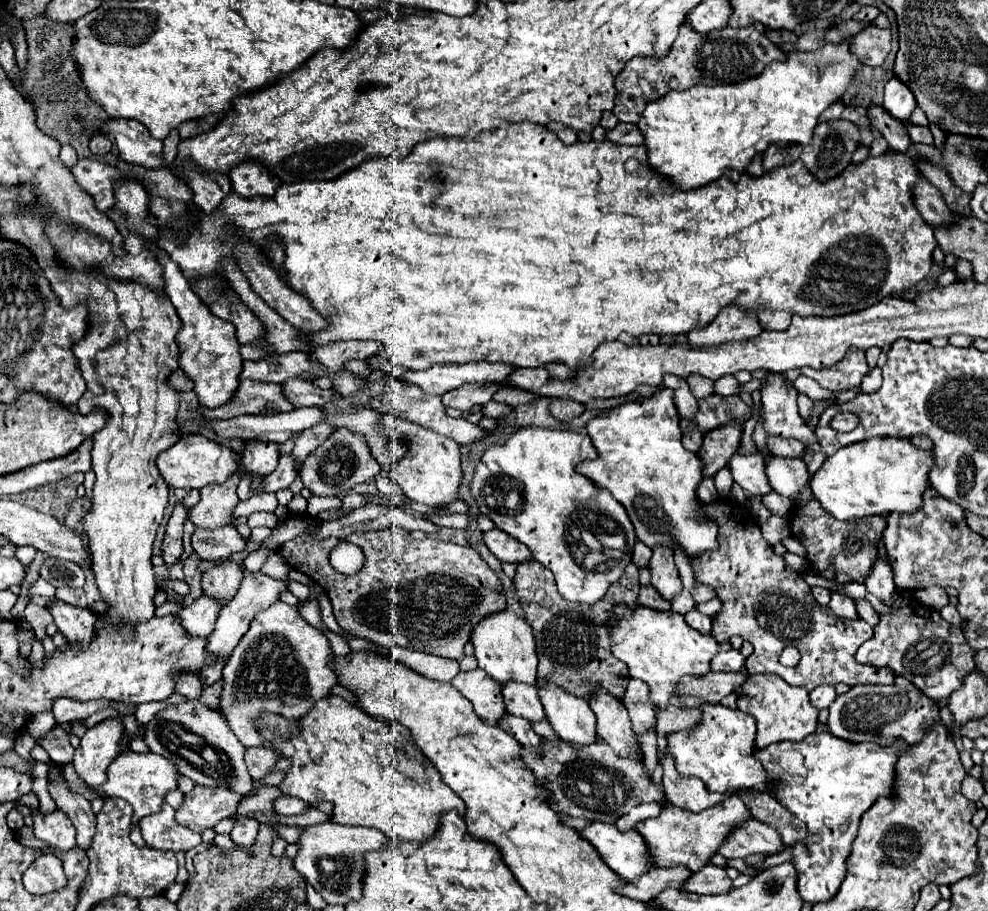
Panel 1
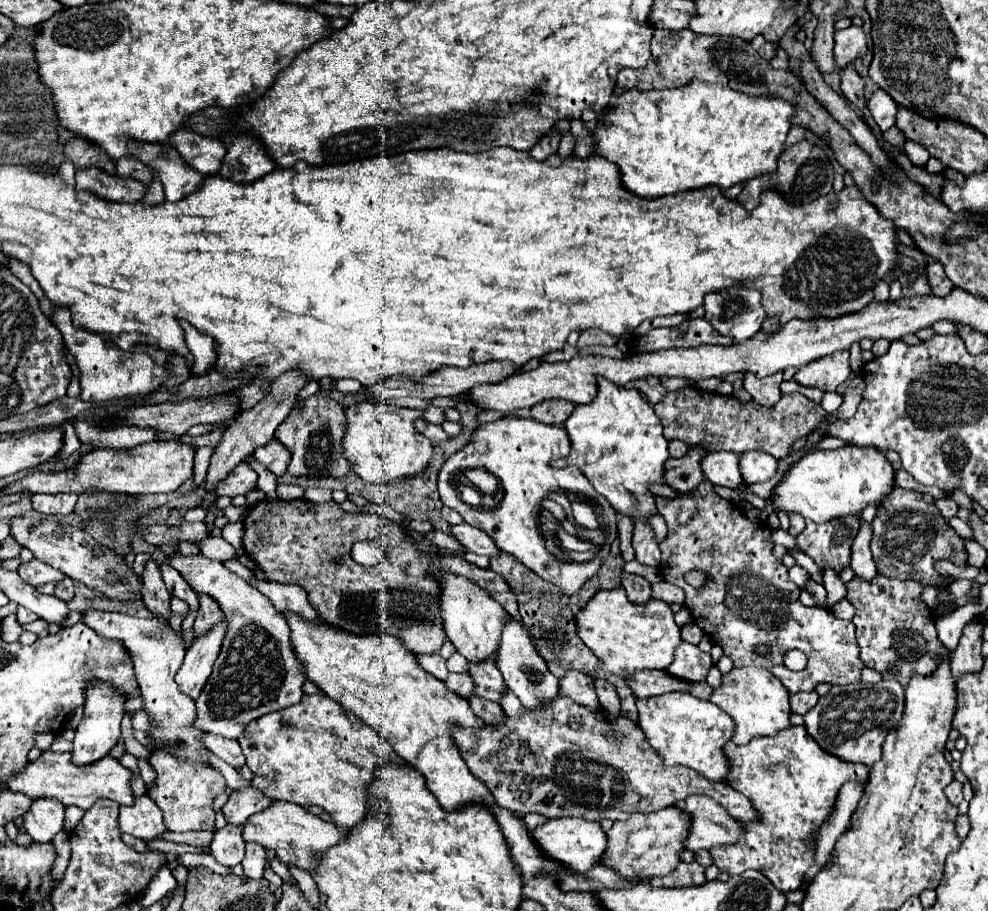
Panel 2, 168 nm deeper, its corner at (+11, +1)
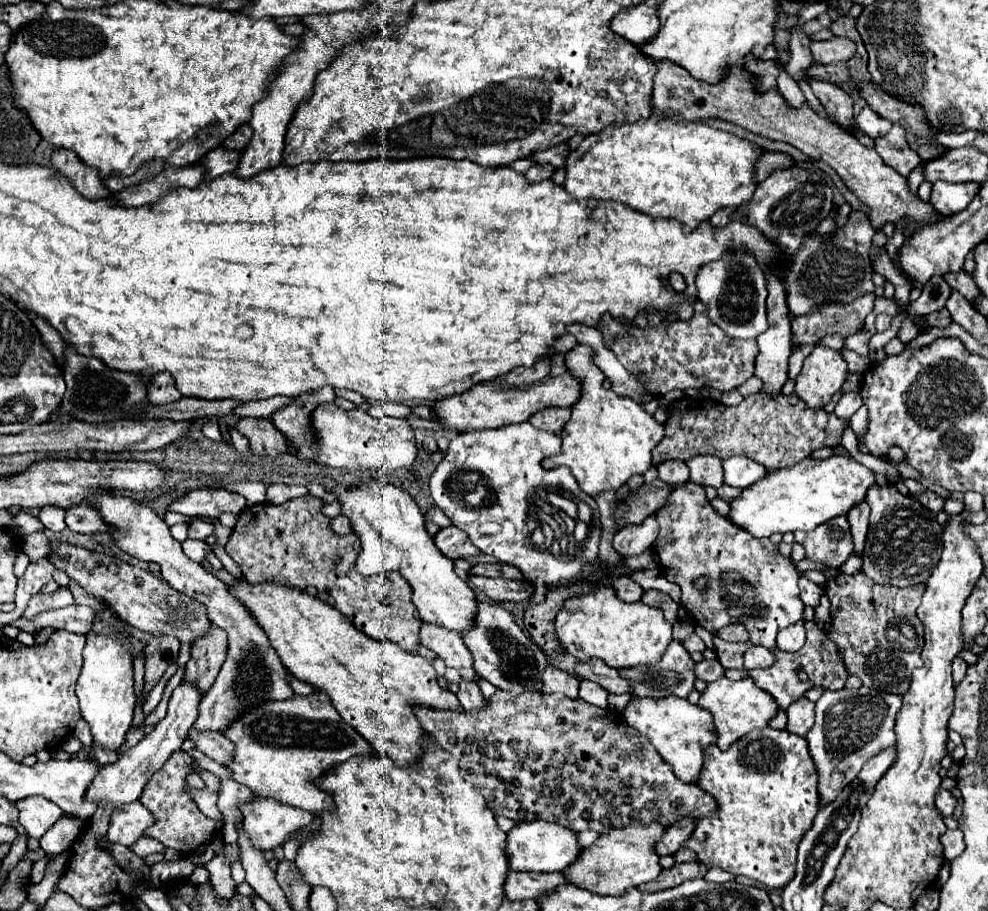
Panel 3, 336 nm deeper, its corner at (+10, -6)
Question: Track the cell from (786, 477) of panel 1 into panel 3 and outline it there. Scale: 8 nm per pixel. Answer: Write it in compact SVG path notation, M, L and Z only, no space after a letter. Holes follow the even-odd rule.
M730 457L722 461L722 467L724 467L724 483L740 489L754 485L768 473L762 465L750 461L748 457Z

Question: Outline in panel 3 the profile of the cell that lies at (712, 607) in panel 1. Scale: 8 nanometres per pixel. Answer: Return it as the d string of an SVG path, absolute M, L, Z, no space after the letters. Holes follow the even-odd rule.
M672 641L670 647L666 649L666 653L662 655L662 661L658 661L658 665L638 665L638 669L620 669L618 671L622 675L622 679L630 681L630 693L634 697L688 697L688 693L694 689L694 661L690 659L688 651L684 649L682 643Z

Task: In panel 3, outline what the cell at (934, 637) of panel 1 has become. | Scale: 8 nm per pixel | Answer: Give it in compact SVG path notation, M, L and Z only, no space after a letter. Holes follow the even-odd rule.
M862 571L854 575L838 573L826 581L826 597L830 599L832 615L828 637L838 645L846 671L862 679L864 687L882 689L894 695L904 695L910 687L910 671L922 667L920 645L912 645L912 639L922 637L922 623L916 615L922 593L922 585L904 589L894 585L872 585L870 577Z

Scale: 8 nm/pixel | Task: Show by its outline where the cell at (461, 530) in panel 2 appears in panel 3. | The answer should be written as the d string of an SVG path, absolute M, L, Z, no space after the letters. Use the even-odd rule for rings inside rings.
M454 525L444 527L434 535L434 543L438 545L438 549L442 551L442 555L446 555L450 559L464 557L464 543L466 541L468 541L466 533Z

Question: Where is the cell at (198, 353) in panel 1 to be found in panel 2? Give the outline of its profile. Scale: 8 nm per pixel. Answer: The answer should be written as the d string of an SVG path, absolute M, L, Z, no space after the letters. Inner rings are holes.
M179 320L179 326L185 330L185 344L193 354L191 374L201 376L209 372L217 362L217 342L211 336L195 330L195 326L185 320Z

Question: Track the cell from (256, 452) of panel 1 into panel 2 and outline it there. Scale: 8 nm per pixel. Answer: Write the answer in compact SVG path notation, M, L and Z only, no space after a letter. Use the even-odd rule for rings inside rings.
M241 462L223 482L217 484L219 496L237 496L253 490L257 486L257 472L251 468L249 462Z

